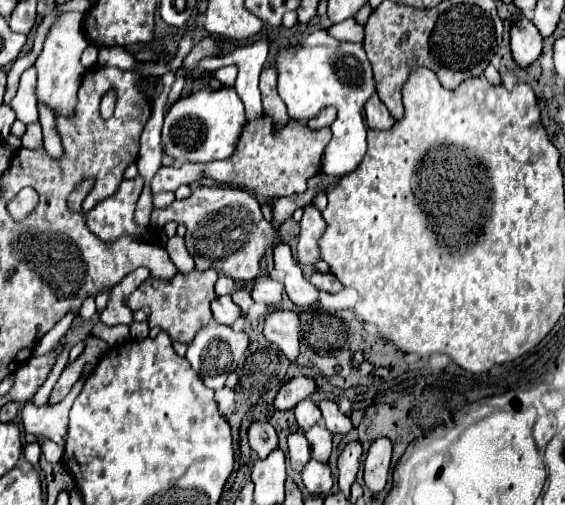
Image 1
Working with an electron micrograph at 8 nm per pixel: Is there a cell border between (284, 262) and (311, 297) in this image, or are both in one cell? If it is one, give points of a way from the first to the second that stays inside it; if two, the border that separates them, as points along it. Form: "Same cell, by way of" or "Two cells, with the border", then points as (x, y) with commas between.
Same cell, by way of (296, 280)

